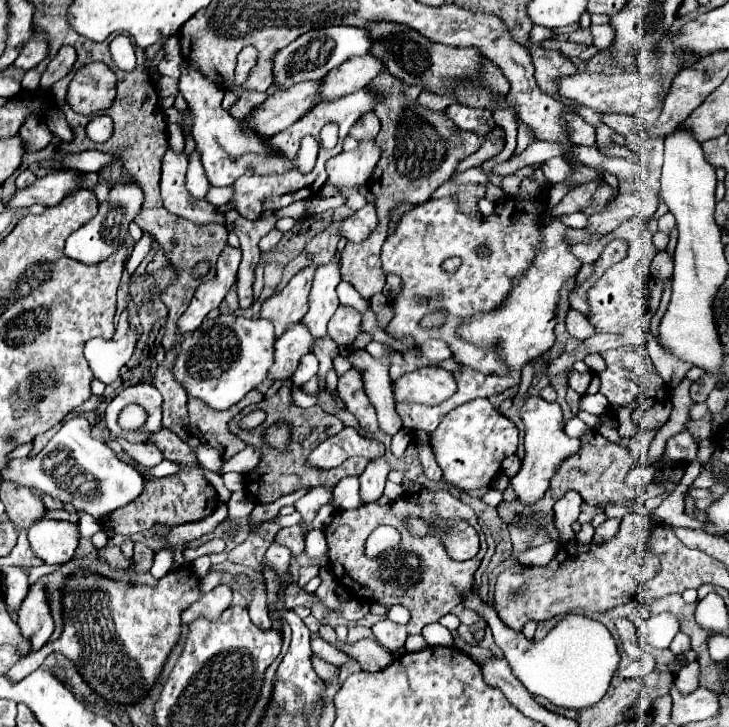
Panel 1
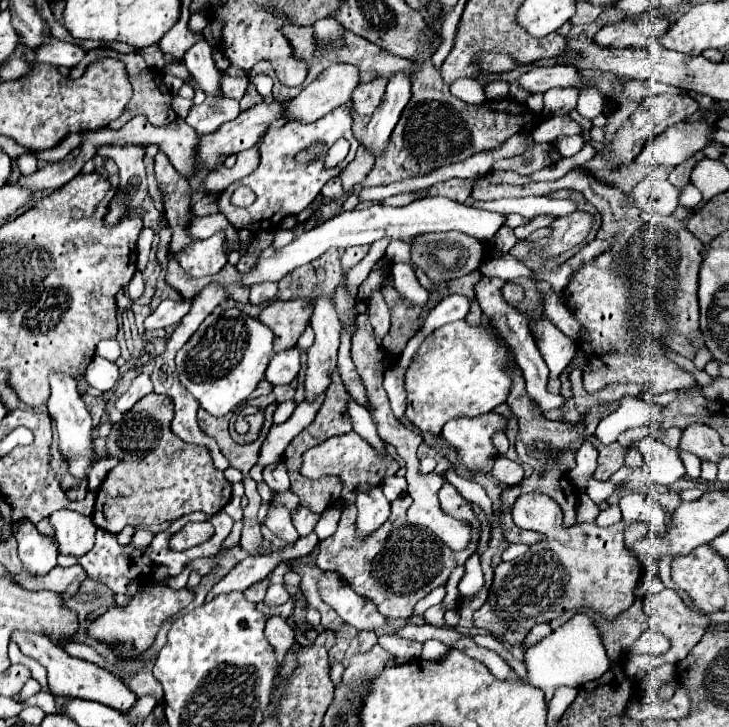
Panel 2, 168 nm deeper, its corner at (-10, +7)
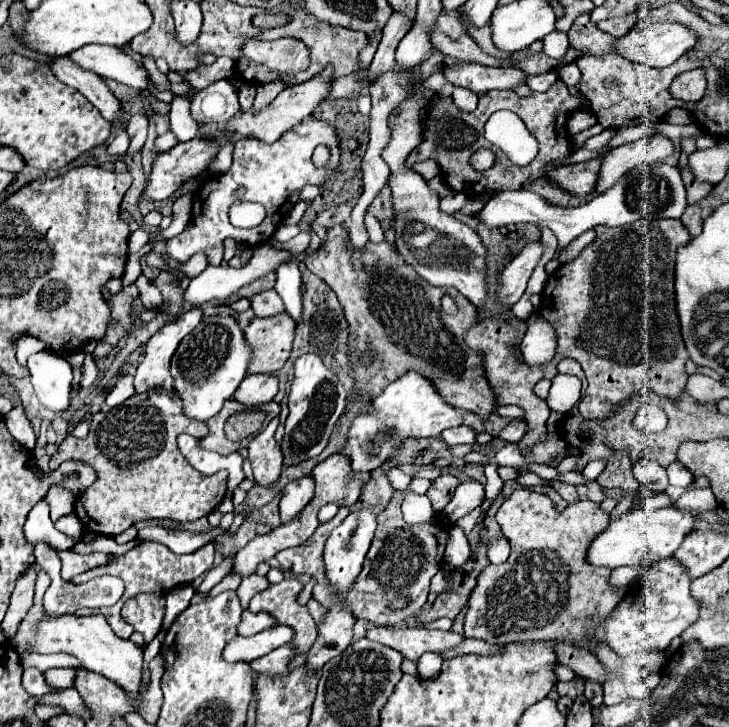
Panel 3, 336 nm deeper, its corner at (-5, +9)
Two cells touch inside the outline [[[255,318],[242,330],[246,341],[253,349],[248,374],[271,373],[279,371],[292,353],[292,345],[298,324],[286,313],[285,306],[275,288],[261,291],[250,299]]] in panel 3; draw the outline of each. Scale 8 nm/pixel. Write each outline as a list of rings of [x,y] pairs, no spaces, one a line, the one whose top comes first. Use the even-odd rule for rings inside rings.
[[[275,288],[261,291],[253,295],[250,299],[251,308],[255,311],[257,317],[277,316],[285,310],[285,306],[281,297]]]
[[[284,310],[277,316],[257,317],[242,330],[253,349],[248,374],[279,371],[292,353],[298,324]]]

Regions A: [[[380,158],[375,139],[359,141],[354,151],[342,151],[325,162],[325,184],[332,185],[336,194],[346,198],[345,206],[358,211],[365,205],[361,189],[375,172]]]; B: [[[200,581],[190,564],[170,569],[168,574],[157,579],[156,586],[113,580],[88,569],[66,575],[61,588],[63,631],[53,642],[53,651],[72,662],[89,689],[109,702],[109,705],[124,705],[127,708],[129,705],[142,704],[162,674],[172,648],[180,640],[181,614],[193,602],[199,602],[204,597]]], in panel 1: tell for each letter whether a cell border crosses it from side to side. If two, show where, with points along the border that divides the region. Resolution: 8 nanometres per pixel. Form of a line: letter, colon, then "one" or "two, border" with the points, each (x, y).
A: one
B: one

